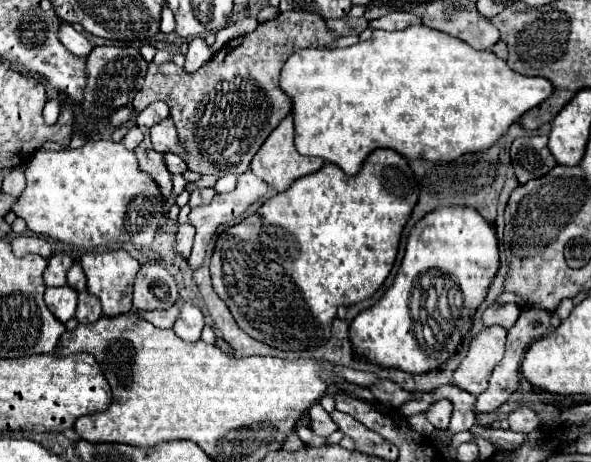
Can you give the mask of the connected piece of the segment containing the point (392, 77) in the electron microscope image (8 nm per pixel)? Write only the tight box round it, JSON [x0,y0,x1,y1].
[281,25,553,175]

